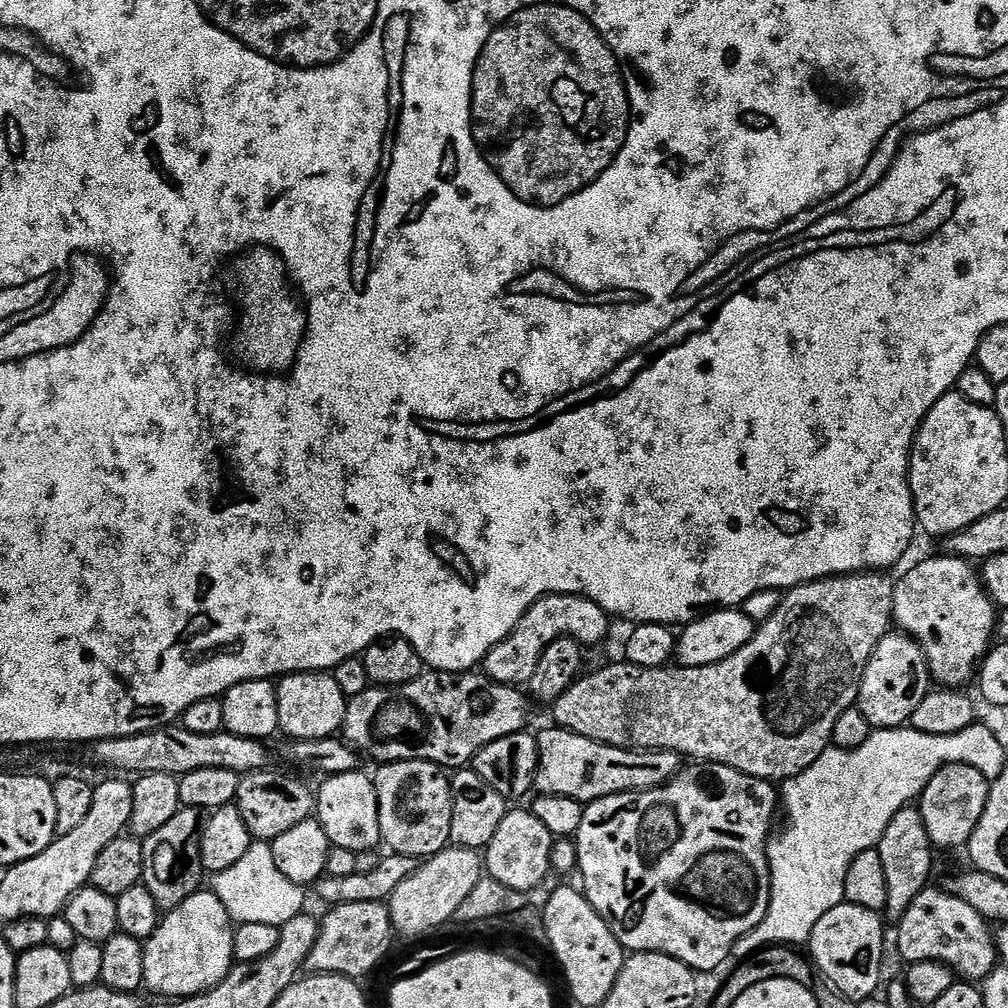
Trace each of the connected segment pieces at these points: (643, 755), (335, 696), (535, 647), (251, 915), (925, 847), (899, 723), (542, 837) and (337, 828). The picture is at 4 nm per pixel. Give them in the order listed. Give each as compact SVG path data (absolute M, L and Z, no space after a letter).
M559 726L551 727L536 736L540 757L534 788L542 796L591 802L619 792L645 792L647 788L668 783L682 768L682 758L677 752L615 748L582 738Z
M294 672L276 684L280 732L298 740L325 740L343 729L349 697L338 690L335 675L328 672Z
M544 596L537 604L532 604L530 610L526 610L523 618L516 623L511 636L485 654L482 661L483 675L499 684L527 685L528 680L534 678L538 658L542 658L550 642L569 636L582 646L596 644L607 634L608 623L608 613L584 596Z
M252 842L246 854L229 869L211 877L210 890L226 906L228 917L237 925L263 922L266 926L281 929L290 918L301 915L304 908L305 889L286 878L274 862L272 845L268 842Z
M909 806L894 814L890 826L882 834L878 851L886 874L886 916L889 921L899 922L910 910L910 902L929 887L932 876L932 852L934 845L924 825L919 807Z
M889 634L881 638L870 662L866 662L855 707L874 730L902 728L911 721L914 710L918 710L922 698L926 698L929 691L930 673L924 652L912 637Z
M511 809L484 852L484 866L491 879L519 892L532 892L550 868L554 838L529 809Z
M364 770L338 774L337 776L327 777L323 781L320 792L314 796L314 812L318 817L321 826L324 827L325 834L332 846L345 848L355 854L359 852L371 852L381 847L380 839L380 819L378 818L378 798L376 797L376 786L371 775L367 776Z

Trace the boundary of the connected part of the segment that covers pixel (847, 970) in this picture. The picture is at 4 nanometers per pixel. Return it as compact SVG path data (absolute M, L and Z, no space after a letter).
M850 903L834 906L814 926L812 937L806 941L812 947L810 959L836 991L854 1001L871 1000L880 984L880 967L884 964L884 924L875 912Z

